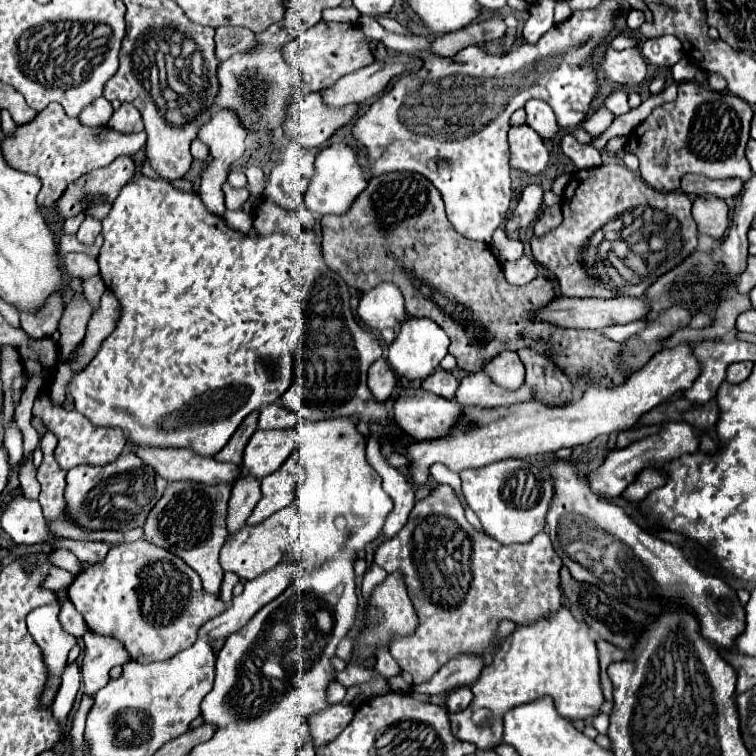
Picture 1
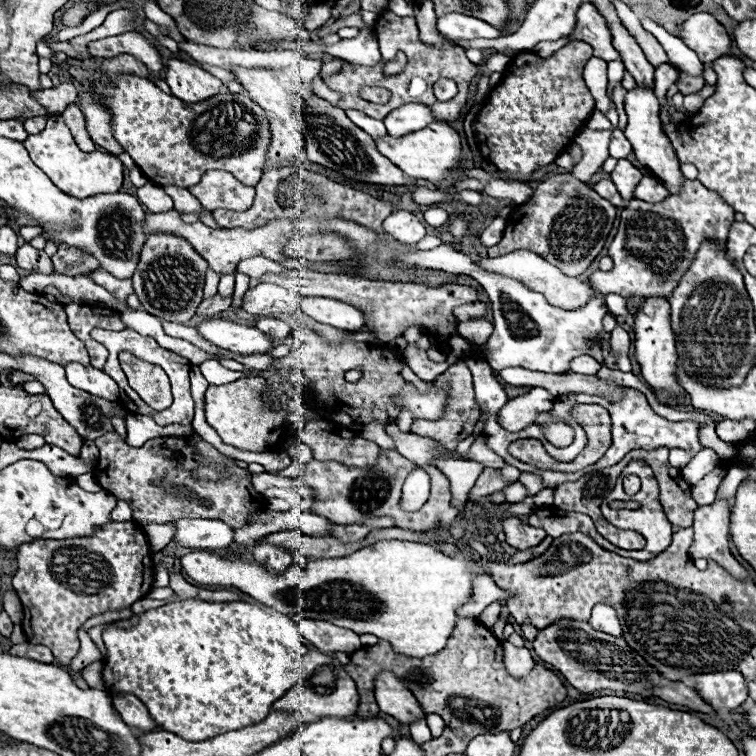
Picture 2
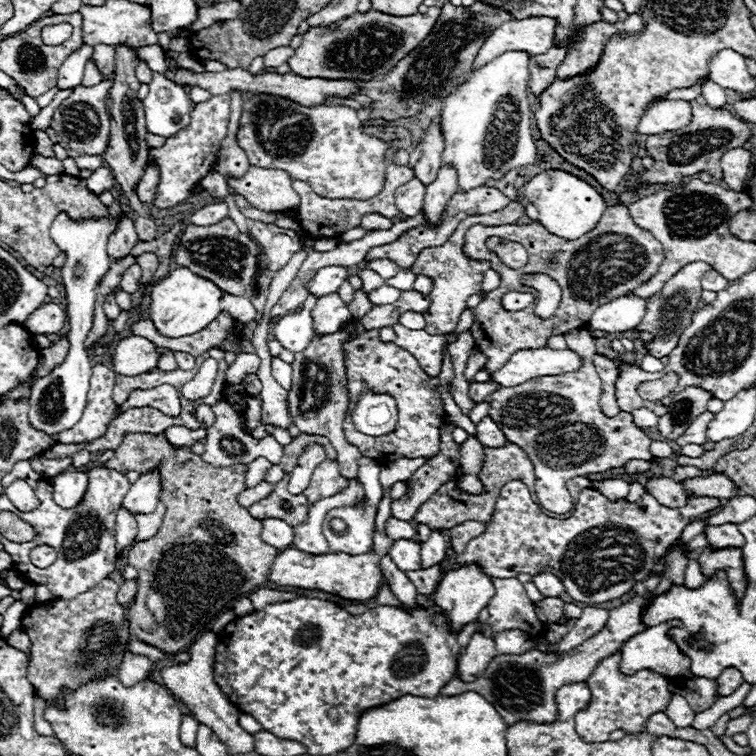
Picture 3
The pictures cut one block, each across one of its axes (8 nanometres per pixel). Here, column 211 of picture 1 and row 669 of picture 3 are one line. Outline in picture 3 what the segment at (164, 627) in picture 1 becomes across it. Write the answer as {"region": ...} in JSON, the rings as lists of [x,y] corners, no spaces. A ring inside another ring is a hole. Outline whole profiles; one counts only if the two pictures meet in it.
{"region":[[[620,650],[614,652],[612,656],[602,658],[594,668],[592,676],[586,680],[592,692],[592,700],[586,706],[586,710],[576,712],[576,718],[574,718],[576,732],[580,734],[582,740],[604,742],[614,730],[624,730],[628,734],[642,732],[646,728],[648,718],[656,712],[664,712],[668,706],[670,682],[664,676],[648,670],[640,670],[632,676],[626,676],[620,672],[620,658],[622,658]]]}

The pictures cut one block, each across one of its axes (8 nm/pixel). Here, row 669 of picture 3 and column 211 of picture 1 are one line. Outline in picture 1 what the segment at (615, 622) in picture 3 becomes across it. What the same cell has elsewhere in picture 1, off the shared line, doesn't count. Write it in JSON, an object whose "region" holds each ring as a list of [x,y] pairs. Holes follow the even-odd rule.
{"region":[[[170,482],[162,500],[152,508],[144,524],[144,532],[146,532],[144,538],[186,560],[188,566],[192,566],[202,578],[204,590],[216,596],[220,596],[222,574],[224,574],[218,562],[218,554],[228,536],[226,506],[228,506],[230,490],[232,490],[230,484],[206,486],[196,482]]]}

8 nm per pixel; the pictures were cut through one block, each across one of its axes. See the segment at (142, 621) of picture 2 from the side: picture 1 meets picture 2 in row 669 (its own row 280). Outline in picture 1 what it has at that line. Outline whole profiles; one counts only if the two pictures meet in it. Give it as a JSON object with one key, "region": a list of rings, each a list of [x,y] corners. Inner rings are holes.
{"region":[[[148,176],[128,182],[116,198],[112,212],[106,216],[106,220],[102,220],[104,244],[98,254],[102,280],[118,298],[120,318],[116,322],[116,330],[102,342],[90,364],[72,378],[72,400],[76,410],[96,426],[120,426],[132,444],[152,444],[152,448],[192,448],[192,452],[200,456],[214,456],[220,452],[250,412],[262,408],[264,404],[276,402],[292,384],[292,352],[286,336],[288,328],[292,326],[292,310],[298,308],[302,296],[310,288],[310,282],[306,280],[312,278],[312,262],[310,258],[304,258],[304,244],[294,238],[298,232],[300,230],[272,232],[270,236],[248,236],[228,228],[224,218],[210,214],[196,192],[178,192],[166,180],[152,180]]]}

